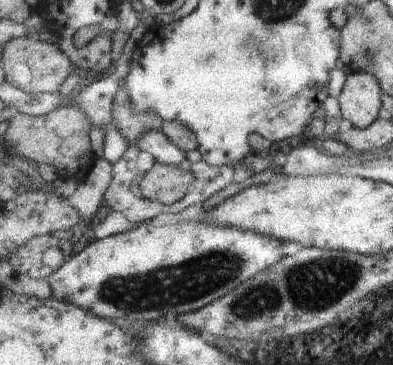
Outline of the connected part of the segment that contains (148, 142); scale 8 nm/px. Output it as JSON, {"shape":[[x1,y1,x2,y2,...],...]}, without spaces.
{"shape":[[153,130,143,134,136,145,142,152,148,152,158,161,167,165,180,166,186,155,161,131]]}

